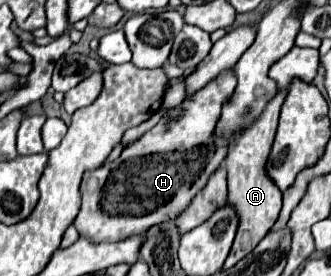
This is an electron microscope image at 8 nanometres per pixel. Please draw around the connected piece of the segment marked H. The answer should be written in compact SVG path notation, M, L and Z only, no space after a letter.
M228 70L220 74L220 78L212 80L208 86L198 90L194 94L194 102L186 102L182 106L184 112L176 124L168 126L170 118L162 118L140 140L126 146L118 160L84 174L80 184L82 206L74 220L74 226L80 236L86 236L90 242L116 242L120 238L126 238L128 234L144 234L148 226L164 222L164 218L178 216L190 204L196 192L204 188L210 174L220 166L226 156L224 146L216 146L216 142L212 142L212 130L216 126L216 118L220 116L220 106L224 104L224 98L228 98L232 88L236 88L236 78L232 78L232 70Z

